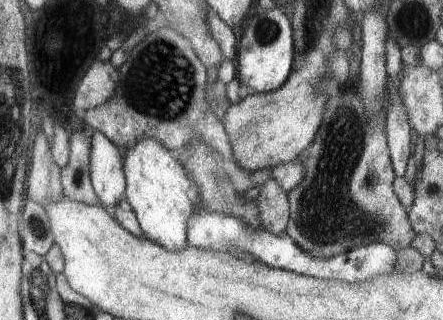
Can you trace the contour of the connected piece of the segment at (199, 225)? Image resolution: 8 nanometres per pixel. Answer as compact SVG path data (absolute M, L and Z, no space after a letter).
M199 207L198 211L193 211L186 220L186 244L187 247L215 248L216 250L231 253L236 257L247 257L259 261L265 266L305 275L306 277L328 280L338 279L348 283L368 280L374 274L390 274L390 272L394 274L396 272L394 268L396 251L382 242L360 244L360 246L354 246L354 248L350 248L344 253L334 254L328 259L318 258L318 256L312 257L312 254L304 252L287 234L274 236L263 227L252 228L246 222L242 222L240 218L226 216L226 214L220 214L220 212L208 212L208 210L203 210L201 207Z

